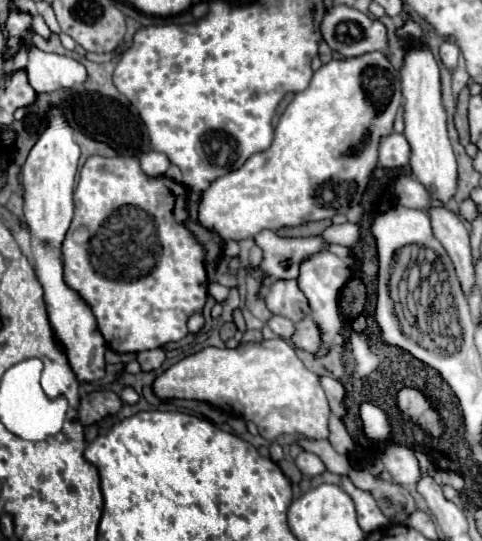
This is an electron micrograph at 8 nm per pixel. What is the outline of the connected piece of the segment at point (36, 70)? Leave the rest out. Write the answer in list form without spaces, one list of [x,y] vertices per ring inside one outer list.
[[[31,46],[29,50],[29,62],[25,72],[27,72],[31,88],[37,94],[83,86],[83,82],[87,80],[87,70],[77,60],[43,52],[35,46]]]

